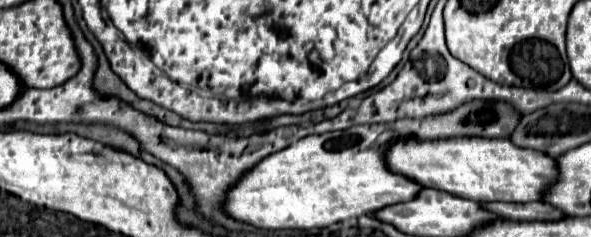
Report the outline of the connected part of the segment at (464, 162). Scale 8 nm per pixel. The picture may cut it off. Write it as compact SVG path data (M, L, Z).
M401 138L385 150L391 172L407 176L423 188L435 188L475 202L533 202L555 176L555 160L543 152L515 148L507 138Z

